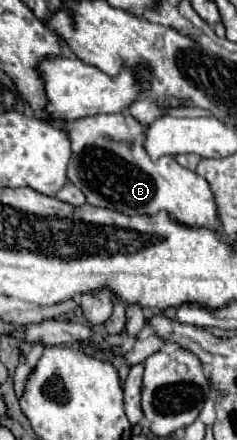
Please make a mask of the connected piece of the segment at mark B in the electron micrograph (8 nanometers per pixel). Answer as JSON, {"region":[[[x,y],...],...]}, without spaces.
{"region":[[[129,113],[95,115],[61,123],[69,133],[73,159],[69,163],[67,177],[79,187],[87,203],[119,211],[123,215],[155,215],[167,211],[171,219],[187,227],[219,229],[219,213],[215,207],[215,195],[209,183],[195,171],[189,171],[175,163],[173,157],[159,157],[151,161],[143,151],[143,127]]]}

